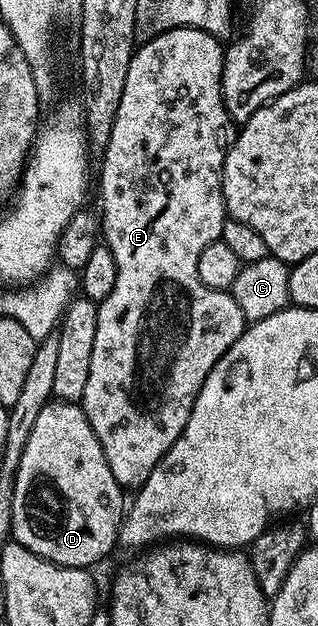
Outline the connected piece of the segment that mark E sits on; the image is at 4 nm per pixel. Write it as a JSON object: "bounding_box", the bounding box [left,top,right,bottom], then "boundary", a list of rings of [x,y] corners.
{"bounding_box":[82,26,246,491],"boundary":[[[178,26],[137,44],[130,59],[118,111],[114,115],[110,141],[106,144],[100,161],[99,208],[102,210],[102,241],[110,247],[110,251],[114,251],[114,263],[118,263],[118,280],[114,283],[114,291],[110,291],[110,295],[106,295],[106,299],[96,307],[98,332],[94,334],[90,376],[86,378],[82,408],[90,427],[94,427],[94,435],[98,435],[98,443],[102,443],[102,451],[106,455],[106,463],[110,463],[110,471],[114,471],[114,479],[118,479],[118,483],[128,491],[135,491],[146,483],[150,471],[154,471],[154,467],[166,455],[166,451],[170,451],[178,435],[182,435],[190,419],[194,399],[198,399],[198,391],[202,391],[202,383],[206,383],[206,375],[210,375],[214,363],[218,363],[218,359],[226,355],[226,351],[241,337],[246,328],[242,307],[238,307],[231,292],[206,287],[198,275],[198,259],[202,251],[206,251],[210,243],[220,240],[220,232],[226,220],[222,187],[226,145],[225,142],[220,142],[220,129],[230,125],[230,118],[223,101],[223,87],[220,85],[223,81],[224,54],[225,46],[221,38],[189,26]]]}

